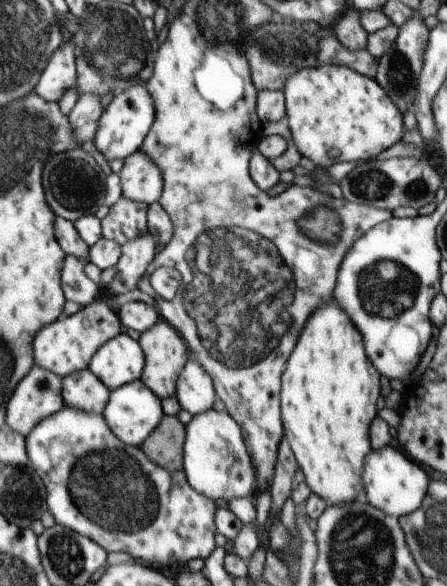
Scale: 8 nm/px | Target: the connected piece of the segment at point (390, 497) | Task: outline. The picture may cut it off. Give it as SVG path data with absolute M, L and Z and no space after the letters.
M390 445L367 454L362 478L365 488L362 499L377 509L397 517L410 514L420 508L431 481L418 463L412 461L402 449L398 450Z

